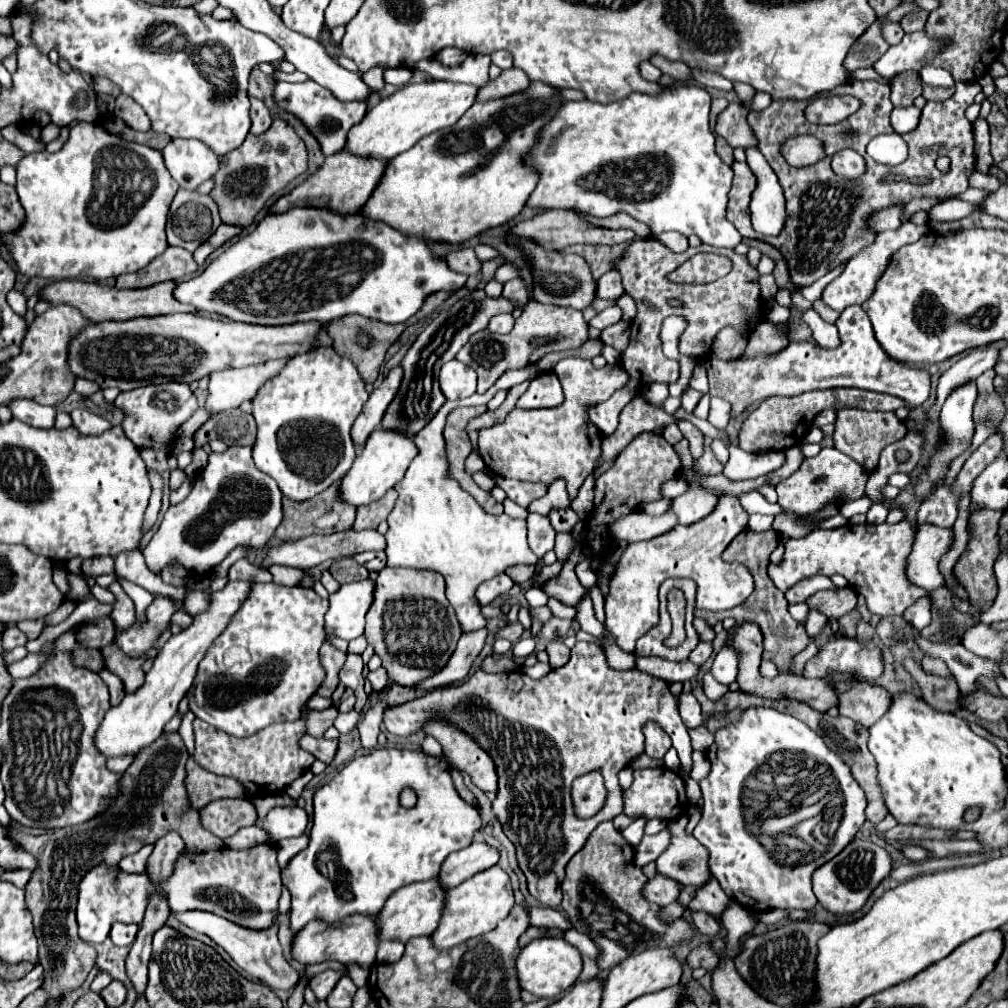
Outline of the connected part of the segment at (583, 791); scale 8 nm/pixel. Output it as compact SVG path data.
M589 772L573 782L573 804L577 816L595 816L603 808L603 776Z

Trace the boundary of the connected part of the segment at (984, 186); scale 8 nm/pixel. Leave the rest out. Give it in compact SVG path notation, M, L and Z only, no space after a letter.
M975 170L973 176L969 178L969 186L981 188L981 190L987 190L987 192L995 192L1001 186L1001 182L993 174L983 174L983 172Z

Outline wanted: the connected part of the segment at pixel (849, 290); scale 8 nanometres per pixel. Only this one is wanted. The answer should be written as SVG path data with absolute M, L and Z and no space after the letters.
M905 222L901 228L897 228L897 230L893 230L893 232L881 232L881 234L877 234L875 242L873 242L871 246L865 246L857 256L853 256L853 258L847 262L847 268L843 270L843 274L841 274L837 280L833 280L833 282L825 288L825 292L823 292L823 302L825 302L829 308L835 308L837 312L843 312L843 308L847 308L847 306L853 304L863 304L863 302L867 300L867 296L873 294L875 284L877 284L877 280L881 278L881 274L885 272L885 268L889 266L891 256L893 256L901 246L905 246L905 244L909 244L909 242L917 242L917 240L919 240L923 234L927 234L927 232L929 232L927 226L917 226L917 224L913 224L913 222Z

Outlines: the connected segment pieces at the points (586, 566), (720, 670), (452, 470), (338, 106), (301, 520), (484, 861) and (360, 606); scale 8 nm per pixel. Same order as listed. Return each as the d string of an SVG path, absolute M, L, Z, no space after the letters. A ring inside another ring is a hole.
M591 558L581 560L581 562L575 566L575 574L577 574L577 578L581 580L581 584L583 584L585 588L591 588L591 586L597 582L597 574L595 574L595 570L591 568Z
M723 646L711 666L713 676L721 682L721 684L733 684L737 680L737 672L739 672L739 650L733 646Z
M457 408L457 410L453 410L447 416L443 436L445 446L447 446L445 448L445 454L447 454L447 462L449 462L449 476L453 480L457 480L461 484L461 488L465 492L469 492L481 504L481 508L485 508L485 512L501 514L503 512L503 506L497 504L491 494L483 492L473 482L473 478L463 470L463 462L469 456L469 452L473 450L473 446L471 446L465 430L467 422L473 416L477 416L477 414L473 414L473 408Z
M313 80L303 82L303 84L277 82L275 98L277 98L281 108L285 108L287 112L293 112L295 116L299 116L305 122L309 132L319 140L323 154L327 154L327 156L333 154L333 152L339 152L345 146L347 132L355 124L359 124L363 120L363 116L367 114L367 104L365 102L341 102L327 88L319 86Z
M335 482L321 496L315 496L313 500L305 500L301 504L297 504L295 500L289 500L287 496L283 496L283 500L281 500L283 502L283 522L275 530L275 536L279 540L299 540L301 536L309 536L309 534L333 534L333 532L349 530L353 526L353 520L355 520L355 506L347 504L345 500L341 500L341 496L339 496L339 484L341 482ZM327 514L337 516L337 522L325 528L323 520L327 518Z
M471 842L467 848L453 852L445 866L441 866L439 880L445 888L459 886L463 880L475 876L481 870L487 870L499 862L499 850L487 842Z
M367 578L367 580L343 584L335 594L331 594L329 610L325 614L325 630L335 632L339 638L345 638L345 640L353 640L357 636L361 636L363 628L365 628L365 614L373 604L373 590L375 590L375 582L371 578Z

